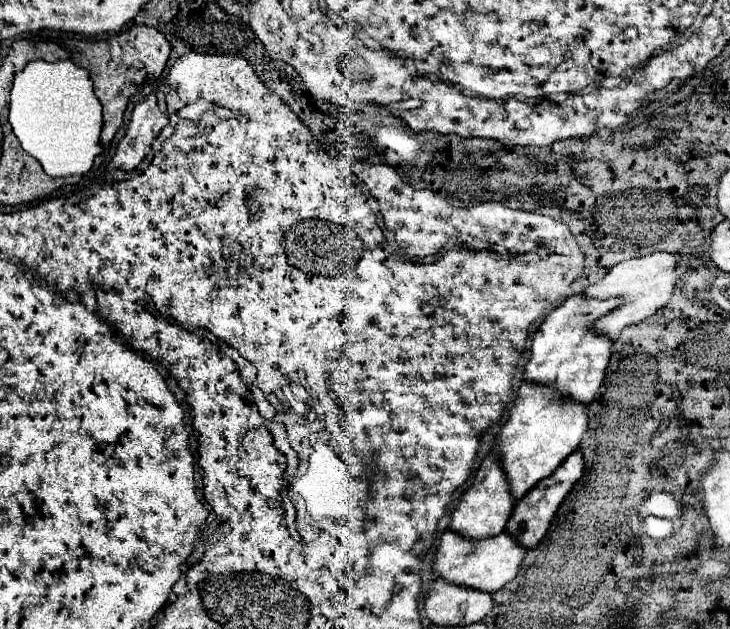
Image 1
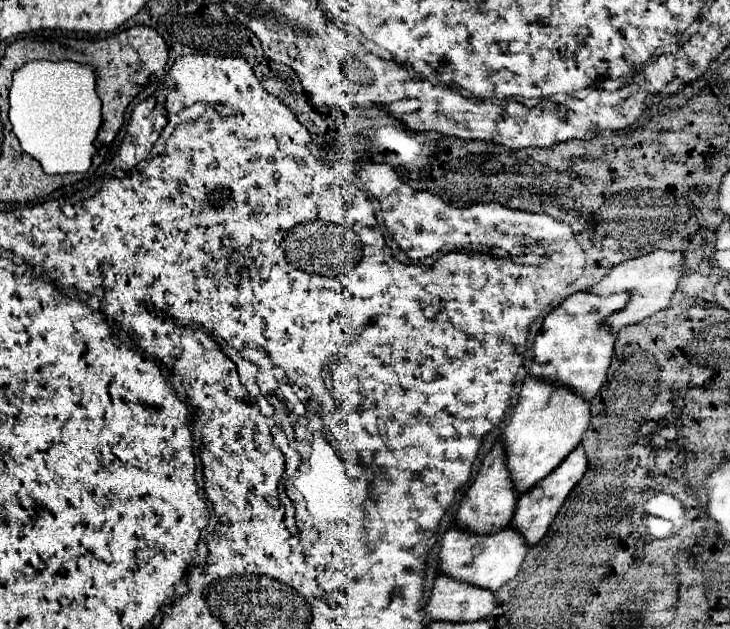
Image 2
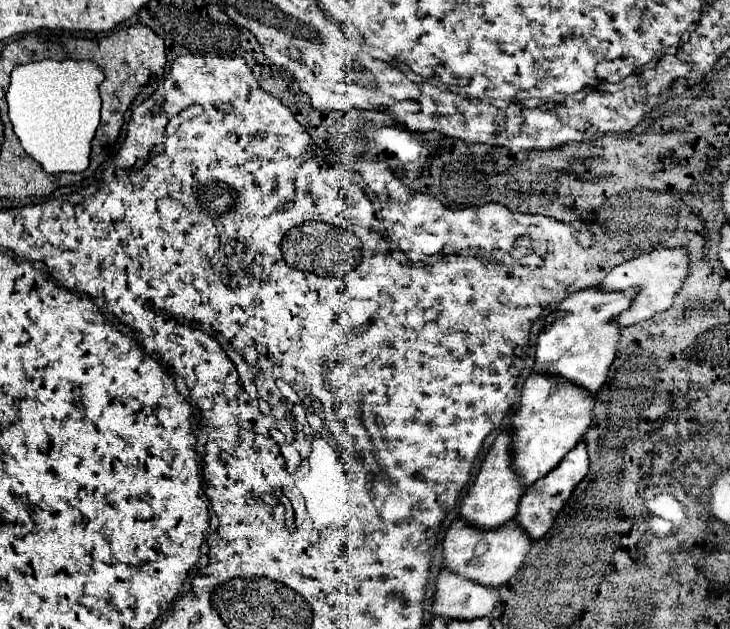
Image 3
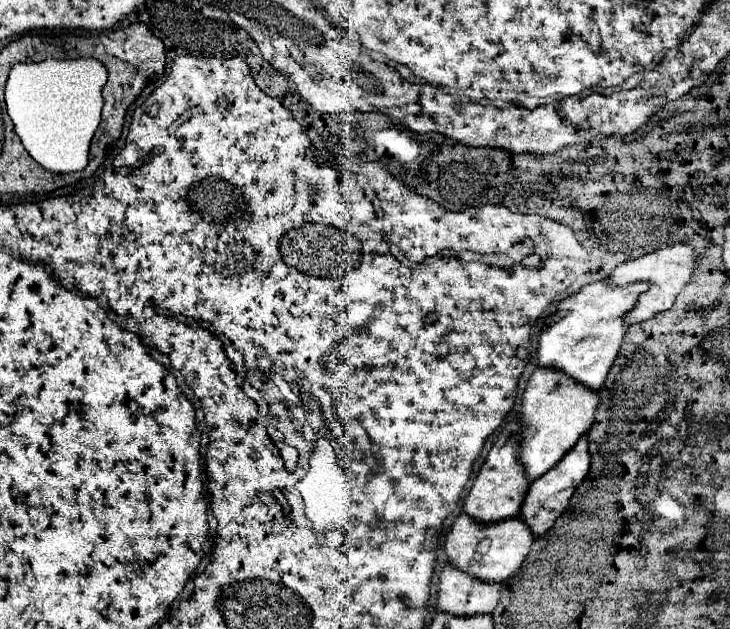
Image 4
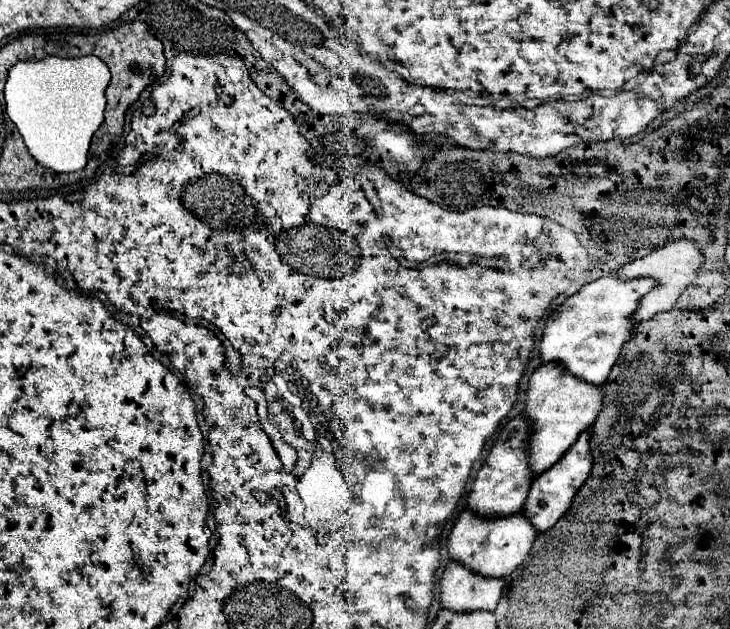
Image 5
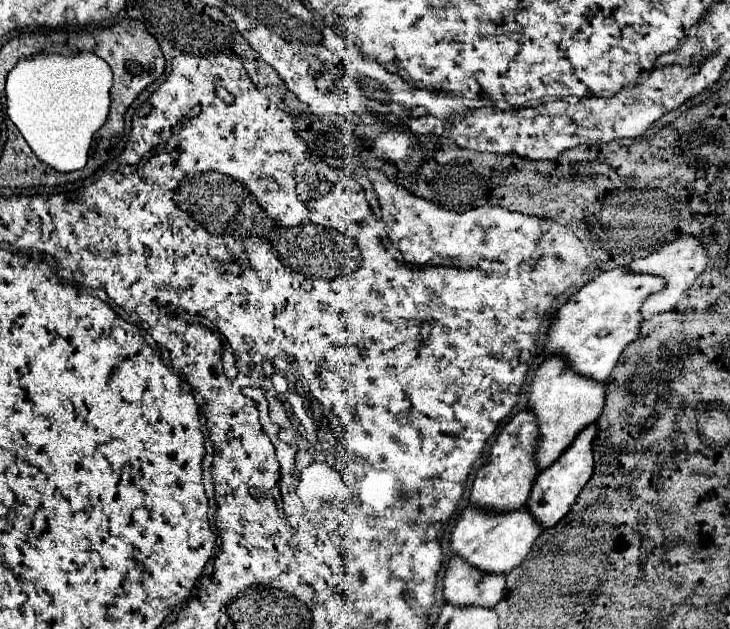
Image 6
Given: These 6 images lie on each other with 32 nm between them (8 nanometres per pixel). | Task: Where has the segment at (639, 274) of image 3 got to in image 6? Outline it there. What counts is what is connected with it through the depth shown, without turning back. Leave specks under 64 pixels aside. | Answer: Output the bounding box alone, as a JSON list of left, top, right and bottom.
[628,236,706,320]

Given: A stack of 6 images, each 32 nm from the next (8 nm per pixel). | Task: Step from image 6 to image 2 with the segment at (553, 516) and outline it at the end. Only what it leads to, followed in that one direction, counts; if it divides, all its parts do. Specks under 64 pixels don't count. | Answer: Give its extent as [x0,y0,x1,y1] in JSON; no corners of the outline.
[510,446,586,546]

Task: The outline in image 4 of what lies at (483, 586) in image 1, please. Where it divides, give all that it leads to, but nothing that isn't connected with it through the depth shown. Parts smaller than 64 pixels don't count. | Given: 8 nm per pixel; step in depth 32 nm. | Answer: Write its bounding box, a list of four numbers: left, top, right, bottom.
[444,514,534,584]

